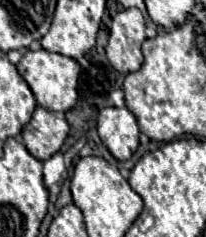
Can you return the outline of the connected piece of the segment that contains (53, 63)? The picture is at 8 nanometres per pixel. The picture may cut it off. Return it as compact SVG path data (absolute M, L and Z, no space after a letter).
M43 48L41 50L27 50L23 54L23 58L19 60L17 70L25 78L25 82L29 84L29 88L37 100L37 106L47 108L51 112L59 112L59 114L65 114L67 110L71 110L75 106L77 96L79 96L77 84L79 84L81 66L73 58L63 56L63 54L53 54Z

